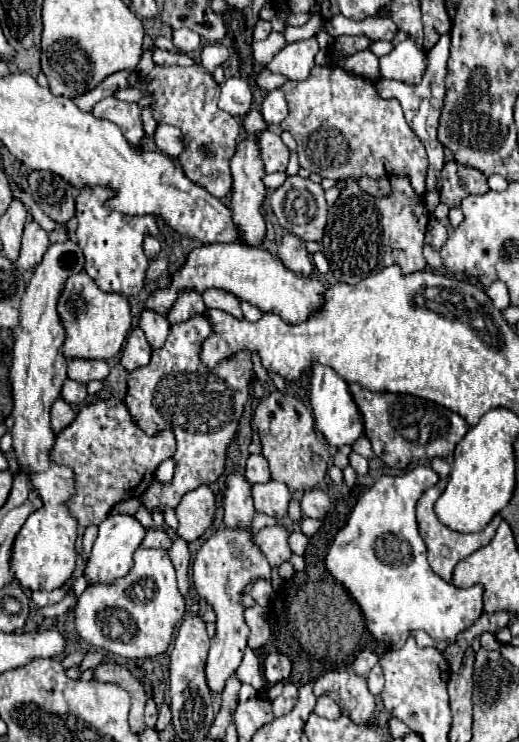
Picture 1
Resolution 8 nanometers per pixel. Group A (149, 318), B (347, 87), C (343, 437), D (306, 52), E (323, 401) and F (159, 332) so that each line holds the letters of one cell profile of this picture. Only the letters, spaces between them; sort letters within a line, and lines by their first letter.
A F
B
C E
D

